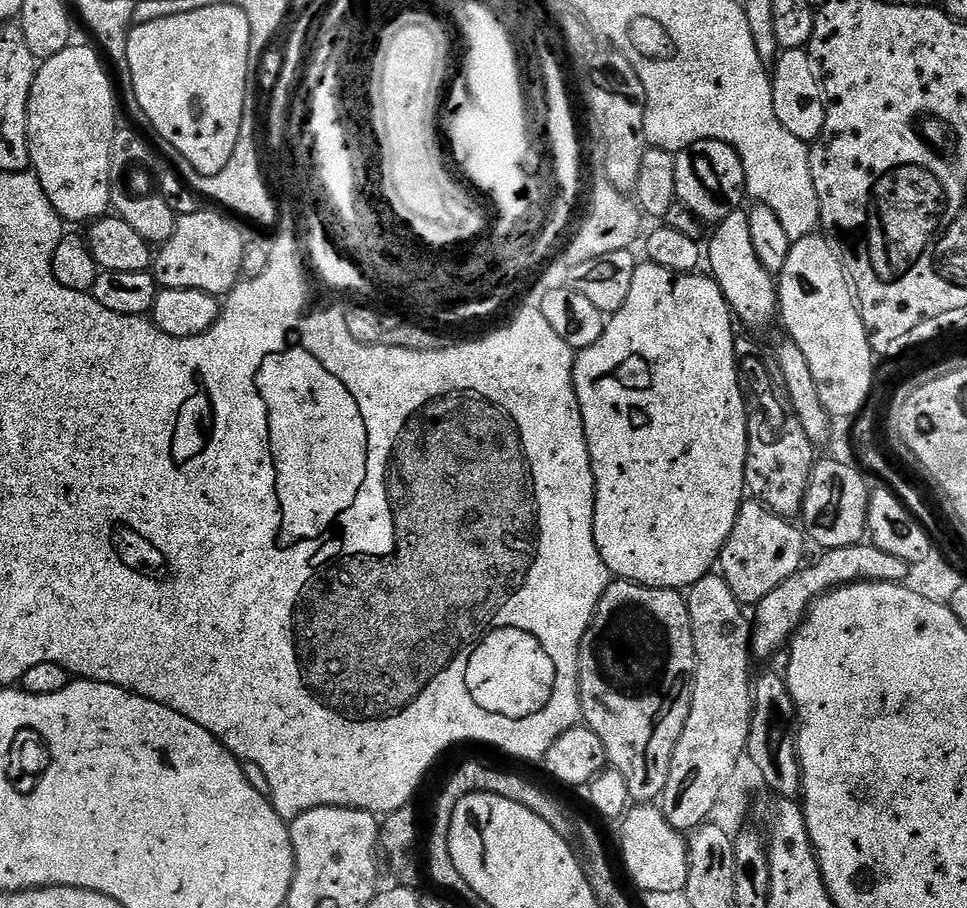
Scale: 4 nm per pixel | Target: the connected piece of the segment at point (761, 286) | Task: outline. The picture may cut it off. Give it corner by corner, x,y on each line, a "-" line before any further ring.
744,210
732,212
722,223
715,225
713,236
706,244
706,264
709,264
713,281
718,284
724,300
727,301
731,311
748,326
752,328
762,328
772,320
775,321
779,311
779,289
777,281
758,261
758,256
754,251
753,238
750,236
749,213

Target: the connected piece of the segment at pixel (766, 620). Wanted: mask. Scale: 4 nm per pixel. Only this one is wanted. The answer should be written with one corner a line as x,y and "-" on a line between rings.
861,542
854,546
829,548
819,553
821,556
811,564
805,563
782,586
777,586
754,605
756,620
751,621
752,642
750,651
757,661
768,660
775,652
783,653
795,631
804,623
808,609
820,597
831,592
833,588
842,588
845,584
904,584
912,570
912,565
878,550
870,542

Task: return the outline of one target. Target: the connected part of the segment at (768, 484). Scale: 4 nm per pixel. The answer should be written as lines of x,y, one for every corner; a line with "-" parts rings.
753,411
749,415
744,487
751,499
757,500
782,519
792,520
804,511
806,490
818,463
818,448
812,443
806,430
802,430
795,416
785,416
785,420
772,421
764,412

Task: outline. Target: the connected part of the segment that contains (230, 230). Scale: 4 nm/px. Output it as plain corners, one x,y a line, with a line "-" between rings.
216,212
181,215
174,234
166,243
159,245
155,253
156,283
161,289
193,288
213,294
227,294
241,279
245,243
246,237
226,217

